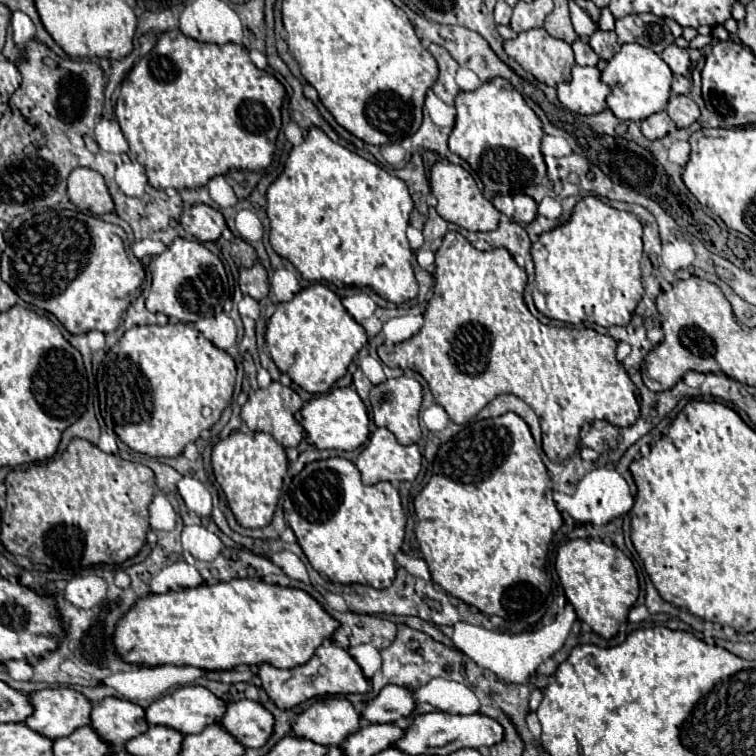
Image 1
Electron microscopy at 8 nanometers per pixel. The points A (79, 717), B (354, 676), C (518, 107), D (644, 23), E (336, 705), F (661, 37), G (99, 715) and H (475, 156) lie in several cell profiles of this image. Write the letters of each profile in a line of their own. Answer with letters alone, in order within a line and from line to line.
A
B
C H
D F
E
G

